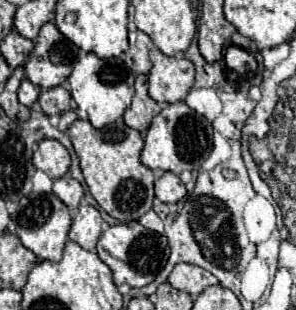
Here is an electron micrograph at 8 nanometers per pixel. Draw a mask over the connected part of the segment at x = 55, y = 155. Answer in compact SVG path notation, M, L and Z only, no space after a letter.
M41 140L37 152L33 154L33 164L37 170L45 172L47 176L51 176L55 180L55 178L61 178L63 174L67 174L69 166L71 166L71 156L61 142Z

